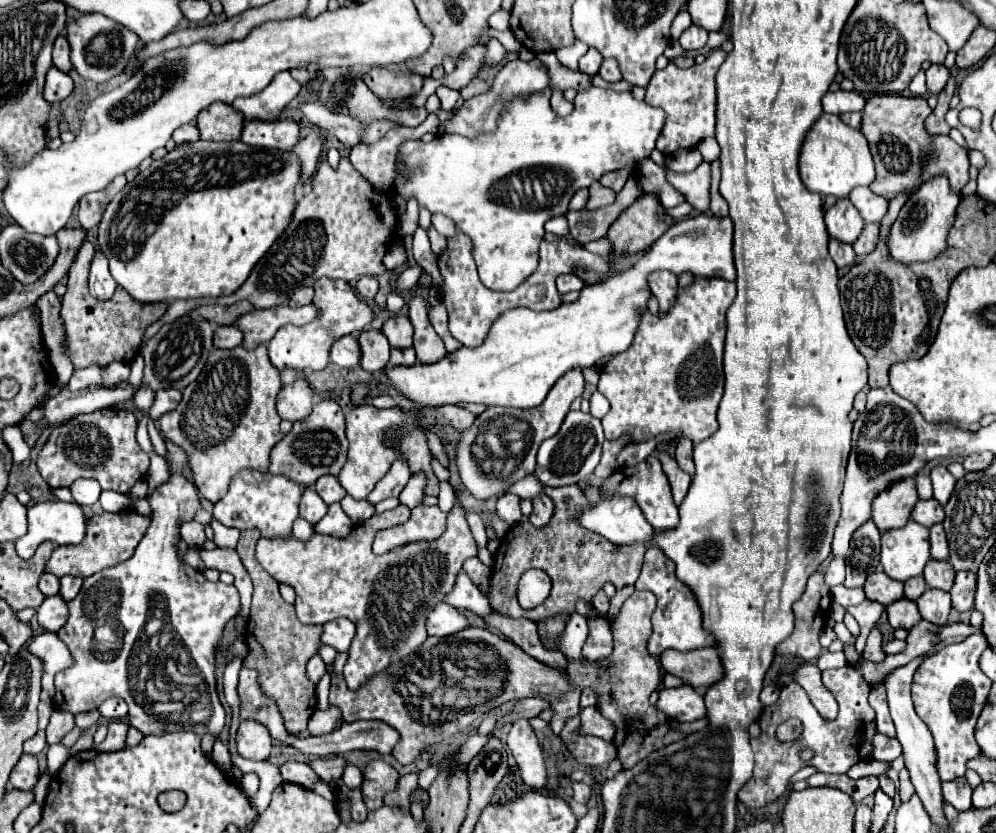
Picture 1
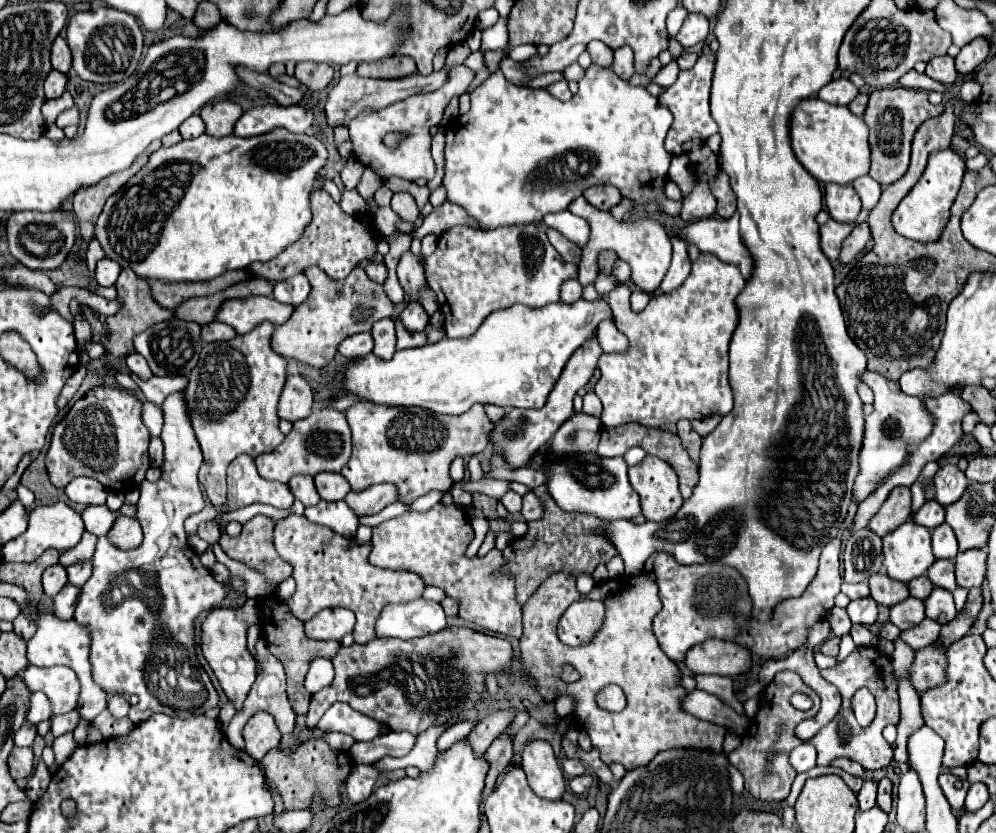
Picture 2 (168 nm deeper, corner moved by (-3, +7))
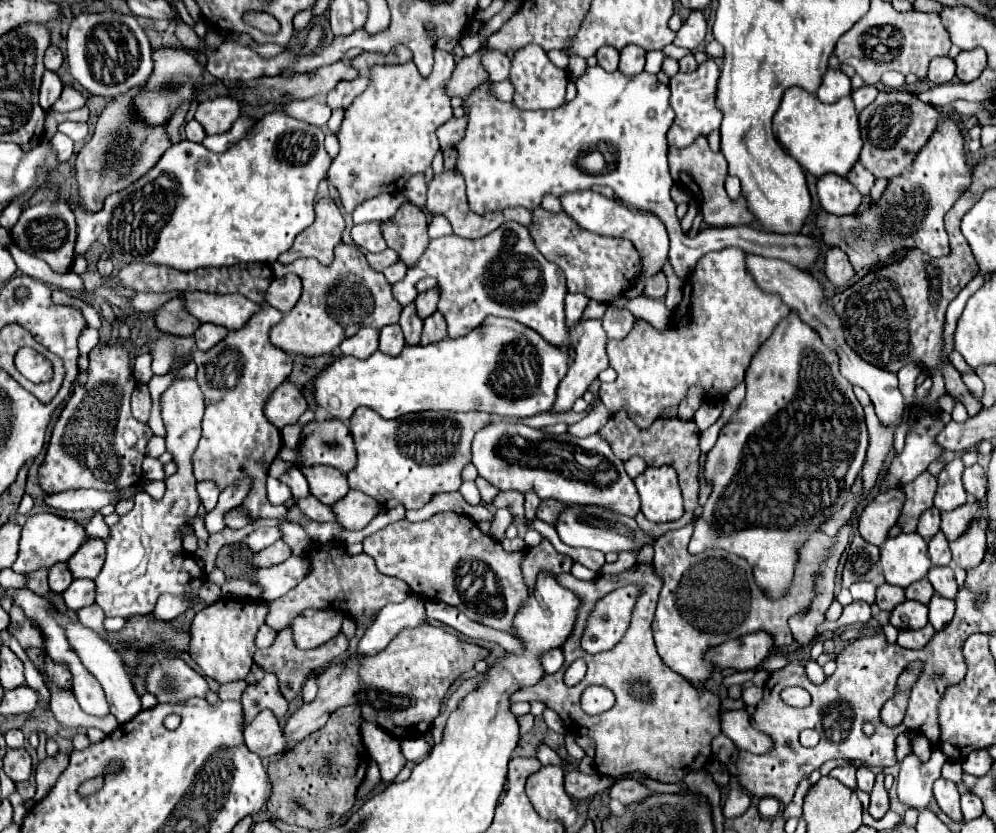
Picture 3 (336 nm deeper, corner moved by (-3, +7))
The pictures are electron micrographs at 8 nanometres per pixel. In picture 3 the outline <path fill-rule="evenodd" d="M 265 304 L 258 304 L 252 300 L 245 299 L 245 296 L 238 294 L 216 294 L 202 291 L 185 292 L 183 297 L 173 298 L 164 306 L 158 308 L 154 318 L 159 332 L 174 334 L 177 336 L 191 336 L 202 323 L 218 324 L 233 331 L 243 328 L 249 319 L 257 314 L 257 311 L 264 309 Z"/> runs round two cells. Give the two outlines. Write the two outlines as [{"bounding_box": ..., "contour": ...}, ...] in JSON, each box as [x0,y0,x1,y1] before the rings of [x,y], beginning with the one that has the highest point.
[{"bounding_box":[185,291,264,331],"contour":[[[202,291],[185,292],[186,311],[202,323],[218,324],[233,331],[243,328],[249,319],[264,309],[258,304],[238,294],[216,294]]]},{"bounding_box":[154,297,202,336],"contour":[[[183,297],[166,302],[158,308],[154,318],[159,332],[177,336],[191,336],[202,324],[198,318],[186,311],[186,301]]]}]

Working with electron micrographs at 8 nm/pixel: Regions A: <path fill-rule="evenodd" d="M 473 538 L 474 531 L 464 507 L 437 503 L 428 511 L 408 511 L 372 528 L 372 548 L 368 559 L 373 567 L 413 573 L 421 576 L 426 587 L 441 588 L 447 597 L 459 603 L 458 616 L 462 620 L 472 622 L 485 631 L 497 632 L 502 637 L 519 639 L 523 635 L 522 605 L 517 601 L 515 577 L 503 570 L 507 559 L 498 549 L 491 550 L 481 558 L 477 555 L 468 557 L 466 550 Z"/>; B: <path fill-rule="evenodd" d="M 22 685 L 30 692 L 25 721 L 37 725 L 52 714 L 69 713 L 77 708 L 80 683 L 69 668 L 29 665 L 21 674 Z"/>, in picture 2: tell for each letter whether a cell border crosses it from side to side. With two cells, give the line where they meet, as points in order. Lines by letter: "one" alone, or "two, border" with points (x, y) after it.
A: one
B: two, border (30, 693), (40, 691), (48, 699), (52, 713)

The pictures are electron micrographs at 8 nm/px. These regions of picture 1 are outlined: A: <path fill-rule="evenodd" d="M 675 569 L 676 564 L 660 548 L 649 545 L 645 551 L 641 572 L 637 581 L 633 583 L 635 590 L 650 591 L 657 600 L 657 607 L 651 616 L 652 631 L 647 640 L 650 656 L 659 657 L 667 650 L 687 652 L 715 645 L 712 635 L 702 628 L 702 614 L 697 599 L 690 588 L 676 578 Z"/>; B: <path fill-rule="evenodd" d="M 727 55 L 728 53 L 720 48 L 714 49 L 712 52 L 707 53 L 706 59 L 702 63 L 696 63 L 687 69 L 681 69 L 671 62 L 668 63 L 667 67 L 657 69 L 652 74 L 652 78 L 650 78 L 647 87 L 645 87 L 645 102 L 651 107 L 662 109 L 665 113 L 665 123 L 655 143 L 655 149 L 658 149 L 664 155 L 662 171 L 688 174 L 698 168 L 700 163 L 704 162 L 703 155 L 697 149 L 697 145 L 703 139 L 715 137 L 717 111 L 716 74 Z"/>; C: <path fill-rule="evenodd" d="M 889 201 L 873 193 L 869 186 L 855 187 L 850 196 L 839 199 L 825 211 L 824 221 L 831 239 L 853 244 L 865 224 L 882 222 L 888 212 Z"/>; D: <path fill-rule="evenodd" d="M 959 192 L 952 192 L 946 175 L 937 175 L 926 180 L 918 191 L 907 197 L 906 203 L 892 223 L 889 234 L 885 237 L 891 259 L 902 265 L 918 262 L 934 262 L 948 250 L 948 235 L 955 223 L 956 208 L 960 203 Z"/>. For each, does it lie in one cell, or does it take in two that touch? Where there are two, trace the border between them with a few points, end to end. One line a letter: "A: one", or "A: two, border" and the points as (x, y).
A: one
B: two, border (696, 147), (679, 146), (670, 155), (666, 154), (664, 156)
C: two, border (846, 198), (858, 211), (865, 223)
D: one

